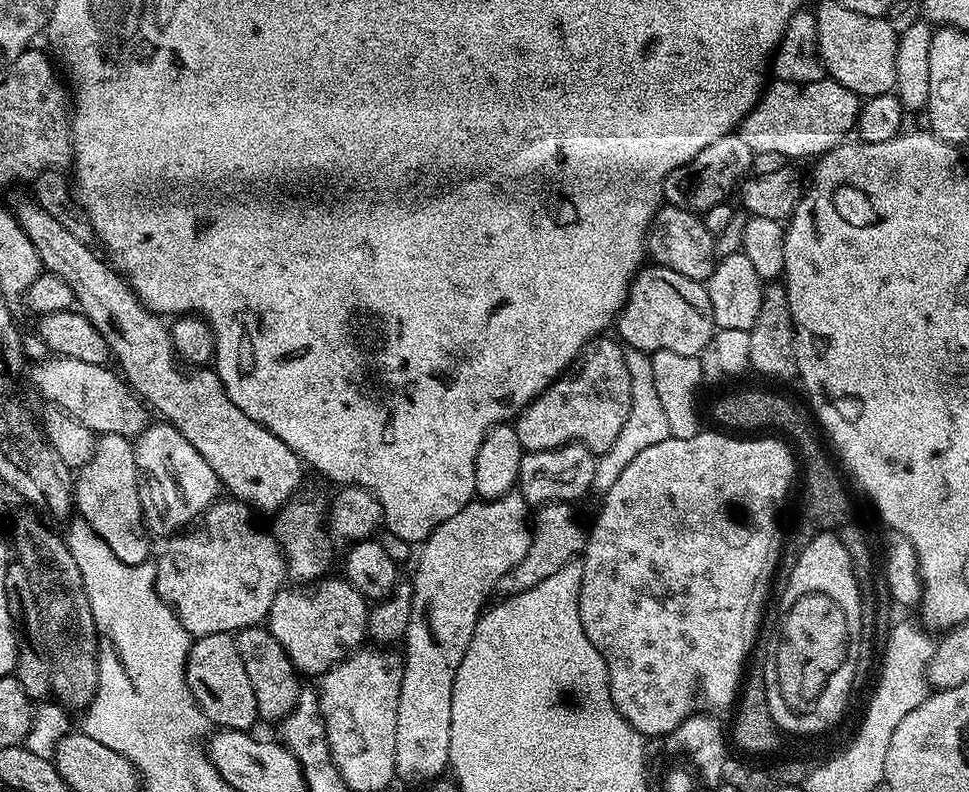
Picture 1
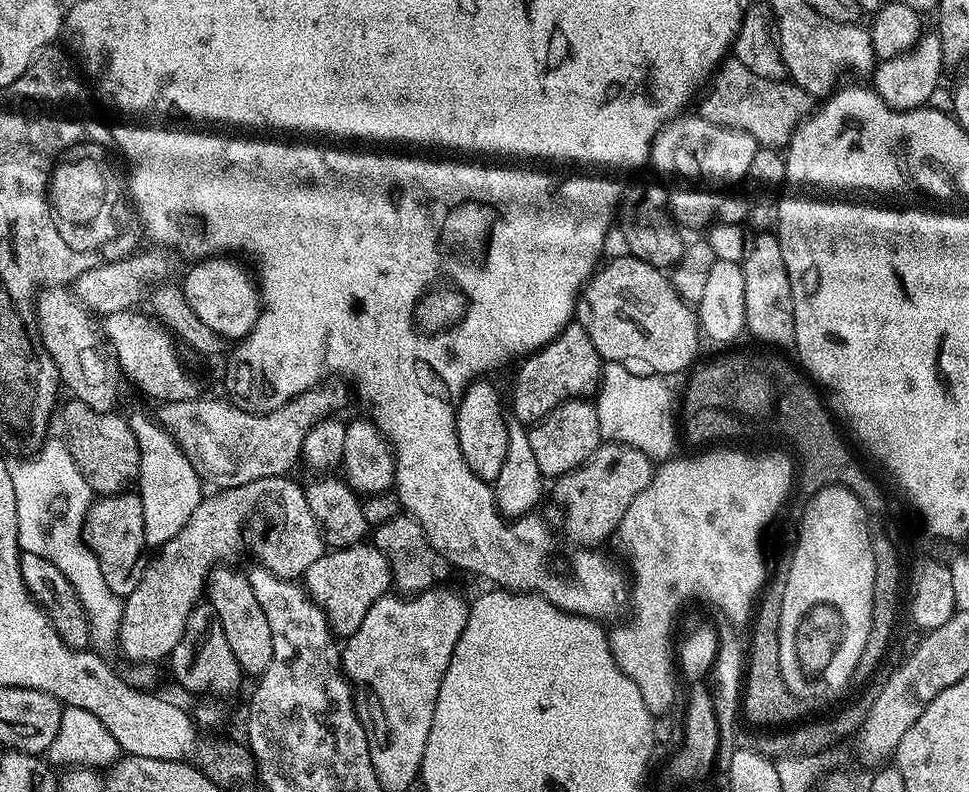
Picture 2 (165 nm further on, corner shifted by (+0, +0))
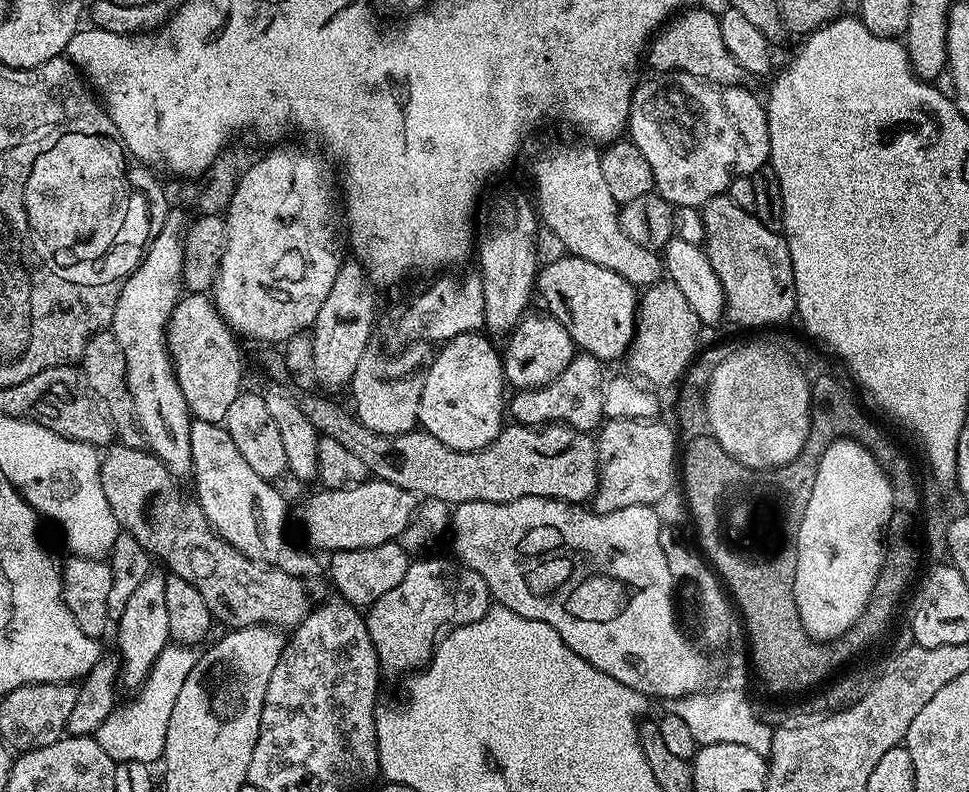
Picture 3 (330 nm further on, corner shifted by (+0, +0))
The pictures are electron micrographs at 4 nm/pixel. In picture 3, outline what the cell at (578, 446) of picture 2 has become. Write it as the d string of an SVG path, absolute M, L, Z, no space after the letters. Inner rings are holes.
M577 354L550 382L541 388L526 388L515 393L516 397L509 399L506 404L511 419L518 424L529 426L543 426L546 424L568 424L574 430L595 433L606 417L603 410L604 376L605 365L598 358L587 354Z

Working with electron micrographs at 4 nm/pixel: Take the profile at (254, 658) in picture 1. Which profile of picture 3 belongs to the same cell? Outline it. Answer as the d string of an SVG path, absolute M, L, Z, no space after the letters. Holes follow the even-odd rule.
M119 442L113 443L101 455L100 477L106 502L114 510L114 518L123 531L129 532L143 546L149 556L160 560L169 569L171 575L186 578L198 594L202 594L206 606L210 606L213 621L220 620L225 629L245 628L255 624L271 624L273 628L291 630L305 620L314 607L314 599L308 593L303 579L274 564L261 564L259 560L246 558L230 542L226 542L210 526L202 506L191 495L183 496L172 472L157 456L144 448L131 448Z

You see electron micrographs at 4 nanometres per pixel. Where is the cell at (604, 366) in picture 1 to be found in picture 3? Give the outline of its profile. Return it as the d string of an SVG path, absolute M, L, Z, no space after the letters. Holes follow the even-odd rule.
M532 310L521 317L515 328L507 333L508 345L502 348L504 378L516 390L541 388L554 382L554 378L558 378L558 374L562 374L562 370L566 370L566 366L570 366L570 362L578 354L566 326L549 316L547 311L539 311Z

